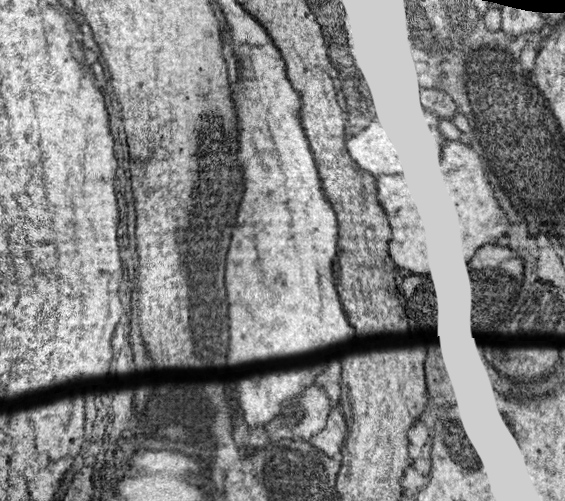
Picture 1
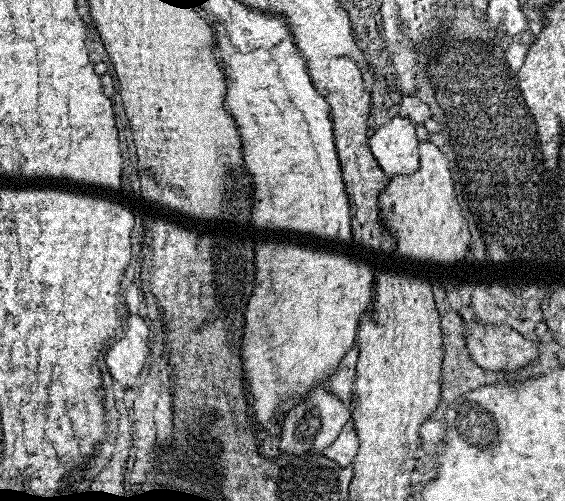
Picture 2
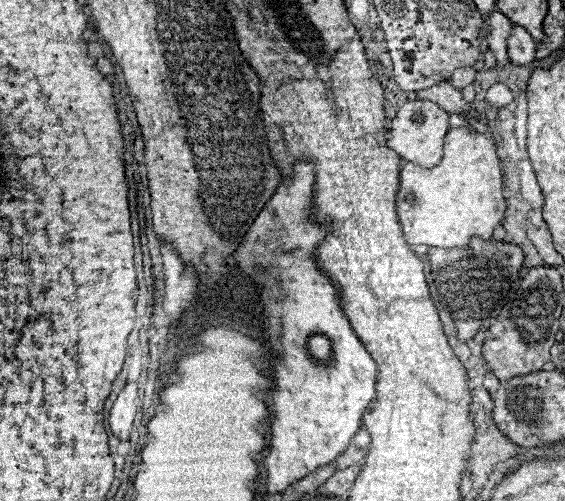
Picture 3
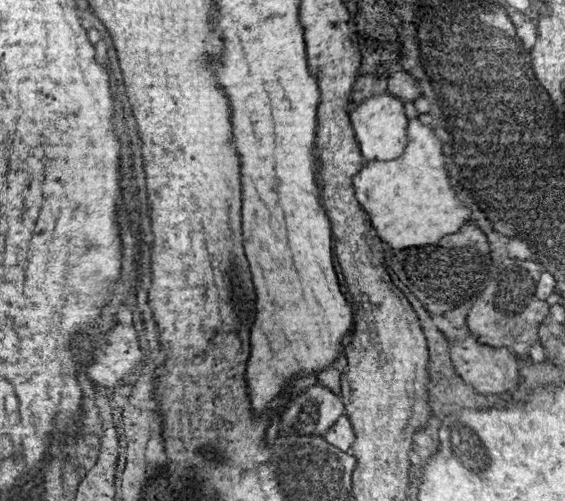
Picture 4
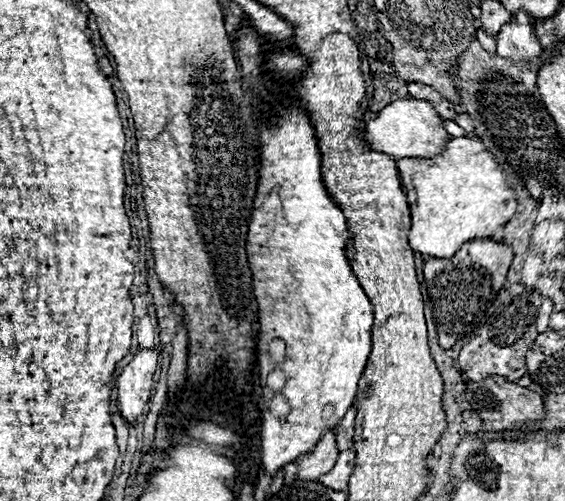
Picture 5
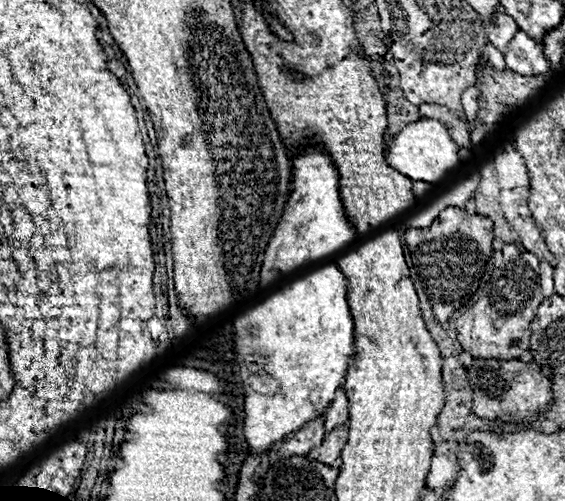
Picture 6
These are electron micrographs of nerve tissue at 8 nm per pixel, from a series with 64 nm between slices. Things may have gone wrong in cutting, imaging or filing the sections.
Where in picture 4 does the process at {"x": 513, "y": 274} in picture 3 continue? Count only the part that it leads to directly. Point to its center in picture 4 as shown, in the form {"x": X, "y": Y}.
{"x": 446, "y": 275}

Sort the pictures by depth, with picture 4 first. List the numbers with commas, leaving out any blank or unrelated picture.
4, 2, 1, 5, 6, 3

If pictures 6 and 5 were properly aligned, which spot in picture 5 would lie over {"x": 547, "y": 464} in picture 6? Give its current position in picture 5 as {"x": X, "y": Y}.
{"x": 550, "y": 477}

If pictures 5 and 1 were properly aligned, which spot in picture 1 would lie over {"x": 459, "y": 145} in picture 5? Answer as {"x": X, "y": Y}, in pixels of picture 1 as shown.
{"x": 462, "y": 153}

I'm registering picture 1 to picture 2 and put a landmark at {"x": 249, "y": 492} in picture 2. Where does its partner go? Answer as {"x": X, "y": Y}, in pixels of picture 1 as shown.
{"x": 231, "y": 474}

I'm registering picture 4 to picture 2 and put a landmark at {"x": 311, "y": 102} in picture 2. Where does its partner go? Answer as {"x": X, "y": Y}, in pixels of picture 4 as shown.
{"x": 304, "y": 73}

